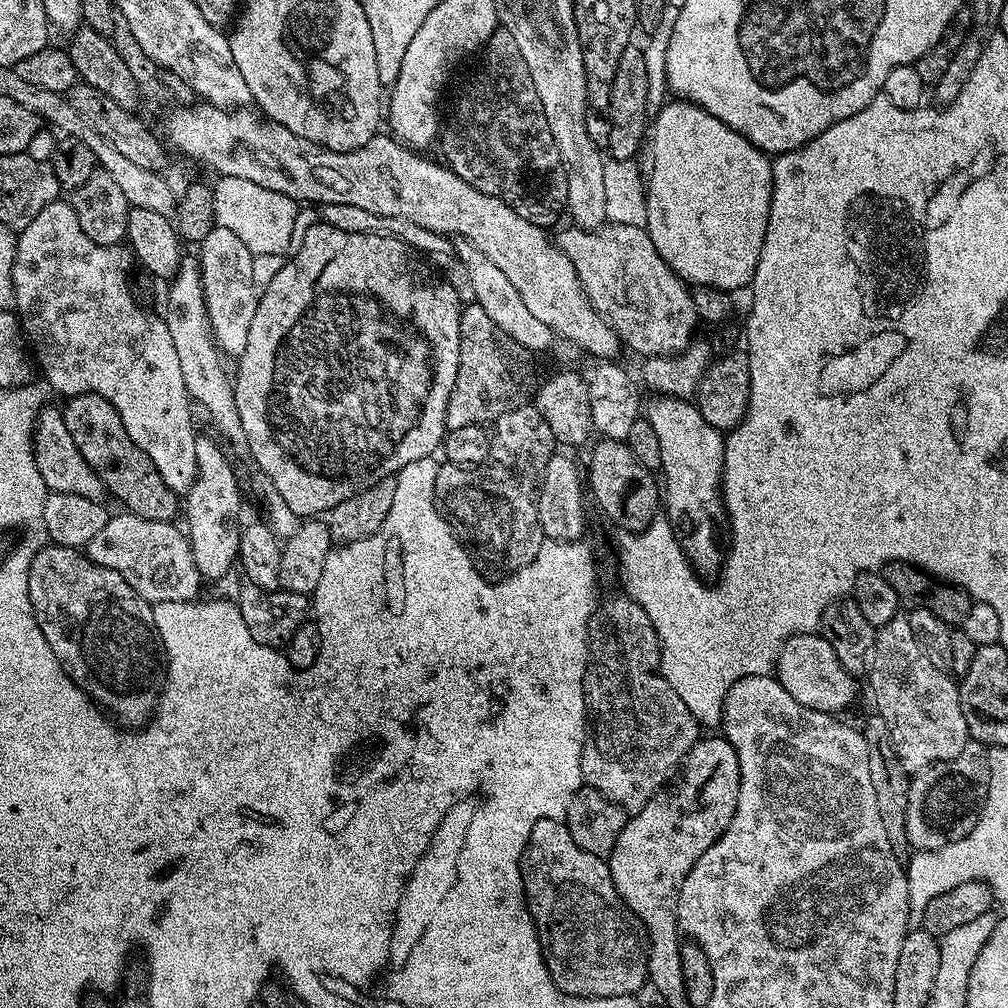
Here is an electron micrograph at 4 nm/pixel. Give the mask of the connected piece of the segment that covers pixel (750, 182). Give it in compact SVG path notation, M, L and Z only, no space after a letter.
M679 98L671 101L661 110L650 124L650 142L652 138L652 173L646 176L646 193L648 204L647 230L650 242L654 242L654 250L670 266L675 276L692 286L702 288L720 288L723 292L735 293L736 288L747 289L754 278L754 270L758 266L758 258L762 254L762 242L766 238L766 222L770 218L770 202L772 201L772 160L769 153L762 151L758 146L751 144L746 137L730 130L726 122L714 118L697 104L690 104Z

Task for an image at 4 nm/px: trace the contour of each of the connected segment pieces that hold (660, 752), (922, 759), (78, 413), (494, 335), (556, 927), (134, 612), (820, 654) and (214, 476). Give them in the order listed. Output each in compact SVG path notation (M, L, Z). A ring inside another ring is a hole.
M621 598L621 600L601 599L596 611L592 613L592 621L588 624L588 669L584 672L584 707L586 709L586 739L582 750L582 762L580 763L584 775L583 783L587 787L598 790L610 802L625 808L629 814L640 812L642 806L646 806L646 802L650 802L650 798L654 798L656 793L669 783L669 781L667 782L668 775L672 771L675 773L683 765L684 755L693 748L696 741L702 736L701 725L696 723L694 714L690 714L690 710L686 710L686 702L682 702L682 698L678 698L678 694L674 694L674 686L670 686L670 682L666 682L666 678L660 672L658 634L650 622L646 610L642 610L642 606L636 600L627 598Z
M907 615L895 616L886 626L876 629L876 641L872 651L872 661L866 673L868 684L872 687L872 696L876 699L875 711L886 718L886 726L890 726L890 738L894 738L894 746L898 758L909 773L916 774L919 768L928 768L931 764L947 765L970 742L966 717L962 715L962 702L957 681L945 669L934 666L930 658L918 646L914 638L914 630L910 630Z
M93 392L69 396L63 401L62 411L66 430L70 430L70 438L74 438L74 446L78 446L78 451L86 462L98 474L101 485L116 500L124 503L123 507L134 513L143 520L167 520L175 521L177 493L162 482L162 474L146 458L138 446L130 439L130 434L126 434L126 426L122 426L122 418L118 410L106 398L102 398Z
M475 302L465 303L460 310L460 349L458 350L458 378L454 378L454 390L446 406L445 429L448 432L458 430L458 426L491 425L502 414L518 410L535 397L538 387L534 354L522 342L514 342L506 330L498 330L494 321Z
M539 820L530 830L528 845L524 848L524 853L520 859L520 877L524 887L524 902L528 905L528 912L532 916L532 921L536 924L536 933L540 939L540 950L544 953L544 959L548 962L548 972L552 975L552 981L562 990L571 996L594 996L597 1000L605 1000L611 996L636 996L639 988L646 984L648 980L648 932L644 928L643 922L622 902L618 890L612 881L612 875L608 869L607 859L603 856L586 854L574 838L570 838L570 830L563 820Z
M53 543L44 547L48 548L41 552L39 549L30 562L28 589L35 619L40 621L40 629L46 634L46 642L50 642L50 650L54 650L69 678L105 713L115 717L125 729L143 728L152 719L160 702L166 675L164 643L156 629L153 605L142 598L122 574L98 566L83 551Z
M801 632L789 636L780 647L774 675L794 702L802 702L810 710L840 714L856 700L857 677L844 669L838 654L834 654L834 646L819 634Z
M204 434L196 436L194 456L197 459L195 482L184 496L188 537L201 577L207 581L216 580L224 577L239 559L242 496L229 460L210 437Z

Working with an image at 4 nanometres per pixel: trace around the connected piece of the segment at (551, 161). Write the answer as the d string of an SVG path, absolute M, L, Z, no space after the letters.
M502 27L490 34L480 58L480 69L461 90L452 117L443 125L438 140L439 147L444 147L443 163L482 194L502 198L518 218L551 229L551 224L561 223L560 216L562 220L568 206L566 174L546 122L542 98L534 90L534 78L528 75L513 36Z

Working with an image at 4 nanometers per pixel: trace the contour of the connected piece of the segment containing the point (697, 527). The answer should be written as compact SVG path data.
M656 396L647 401L646 418L650 426L654 426L654 434L658 437L658 446L662 449L662 462L659 471L664 472L668 481L662 484L662 504L668 513L668 525L676 532L676 540L681 550L692 563L692 569L701 578L715 577L722 567L722 544L720 548L720 527L726 524L722 481L724 479L724 441L721 429L710 426L706 418L696 408L695 403L679 400L677 396Z

